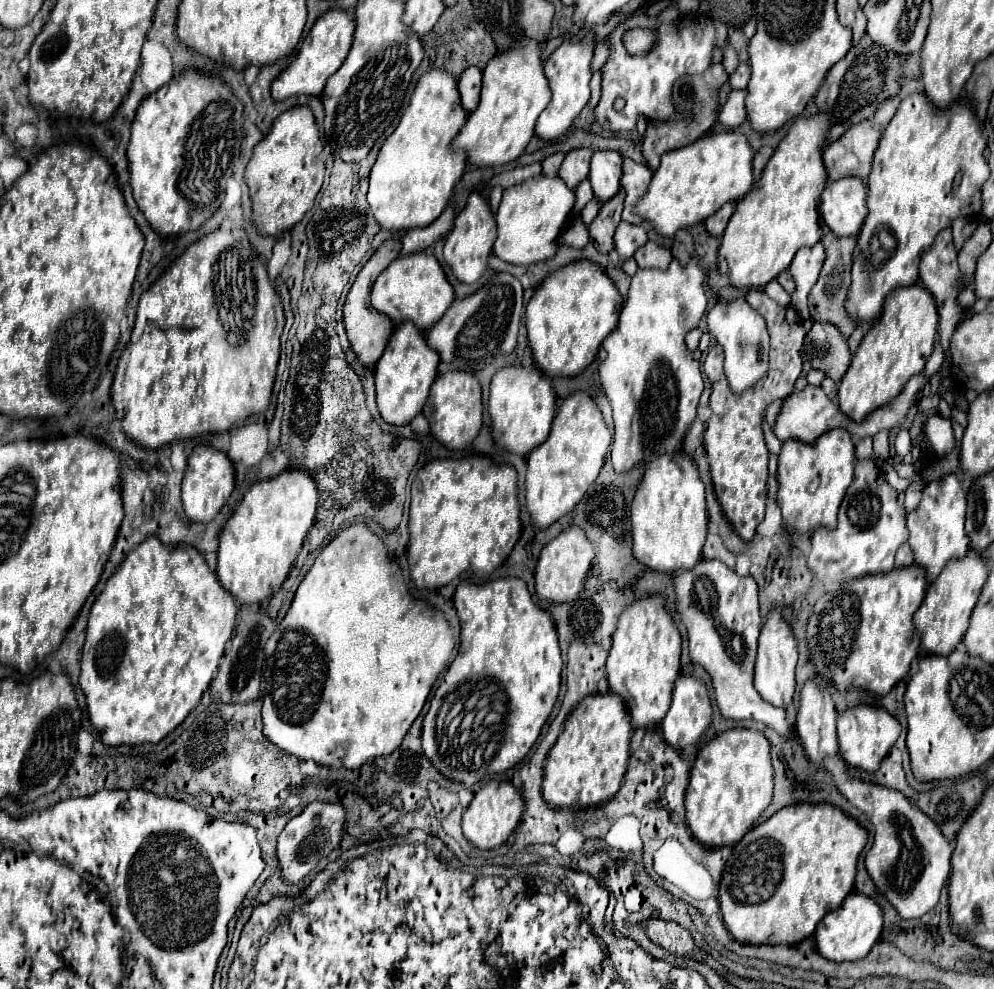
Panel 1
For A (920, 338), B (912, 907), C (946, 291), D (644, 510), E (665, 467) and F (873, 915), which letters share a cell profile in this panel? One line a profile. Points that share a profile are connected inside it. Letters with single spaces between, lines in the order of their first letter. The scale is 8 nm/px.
A
B
C
D E
F

